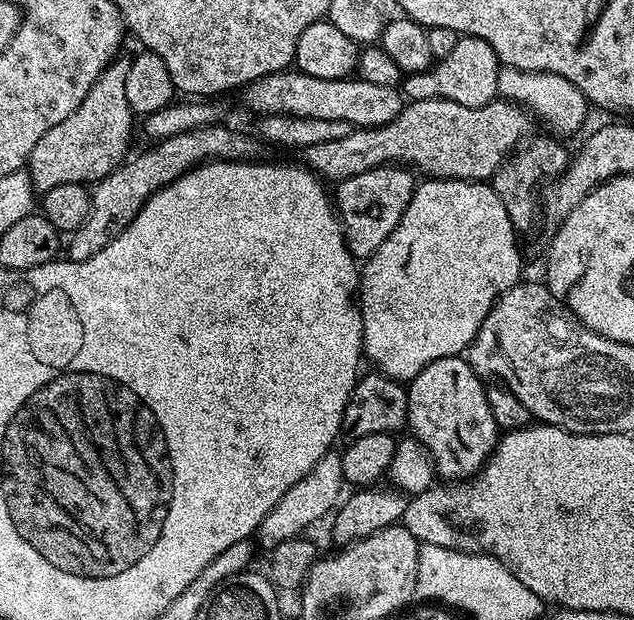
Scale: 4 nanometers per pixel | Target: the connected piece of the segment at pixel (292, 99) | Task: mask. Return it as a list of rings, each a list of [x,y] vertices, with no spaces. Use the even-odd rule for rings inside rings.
[[[299,71],[271,73],[257,81],[251,81],[242,90],[244,105],[256,115],[285,113],[310,119],[338,119],[349,127],[373,129],[382,127],[396,118],[406,101],[397,87],[382,87],[366,83],[355,76],[342,79],[318,79]]]

